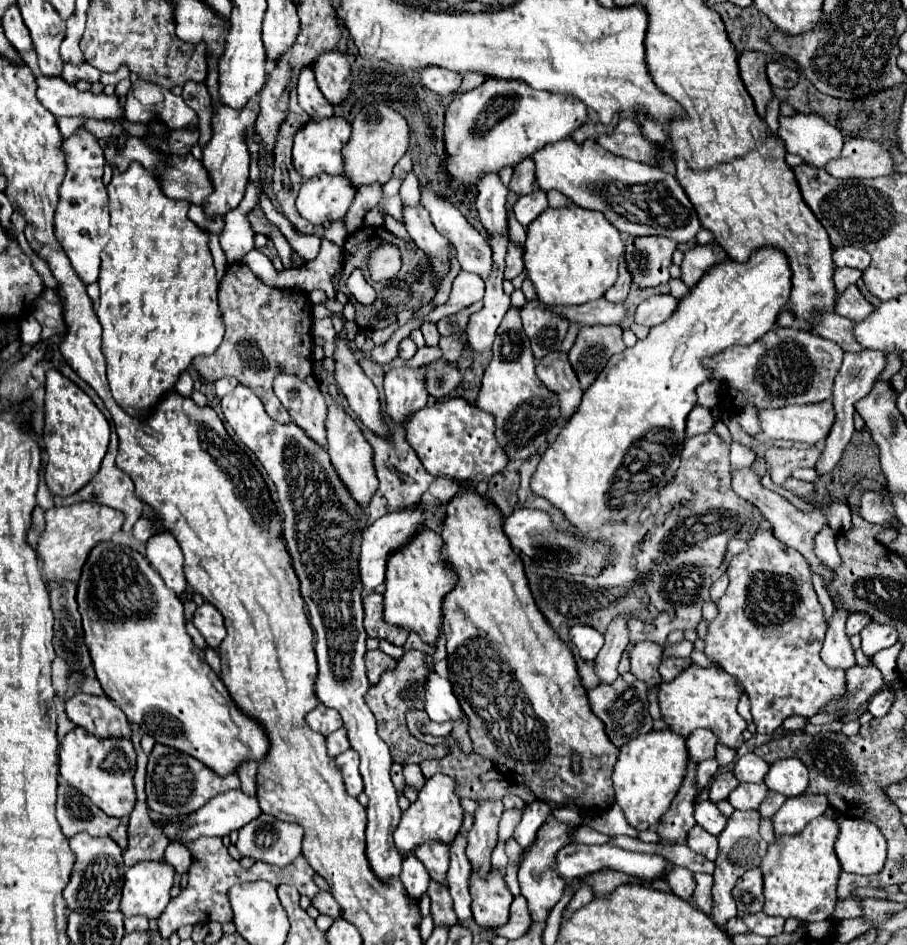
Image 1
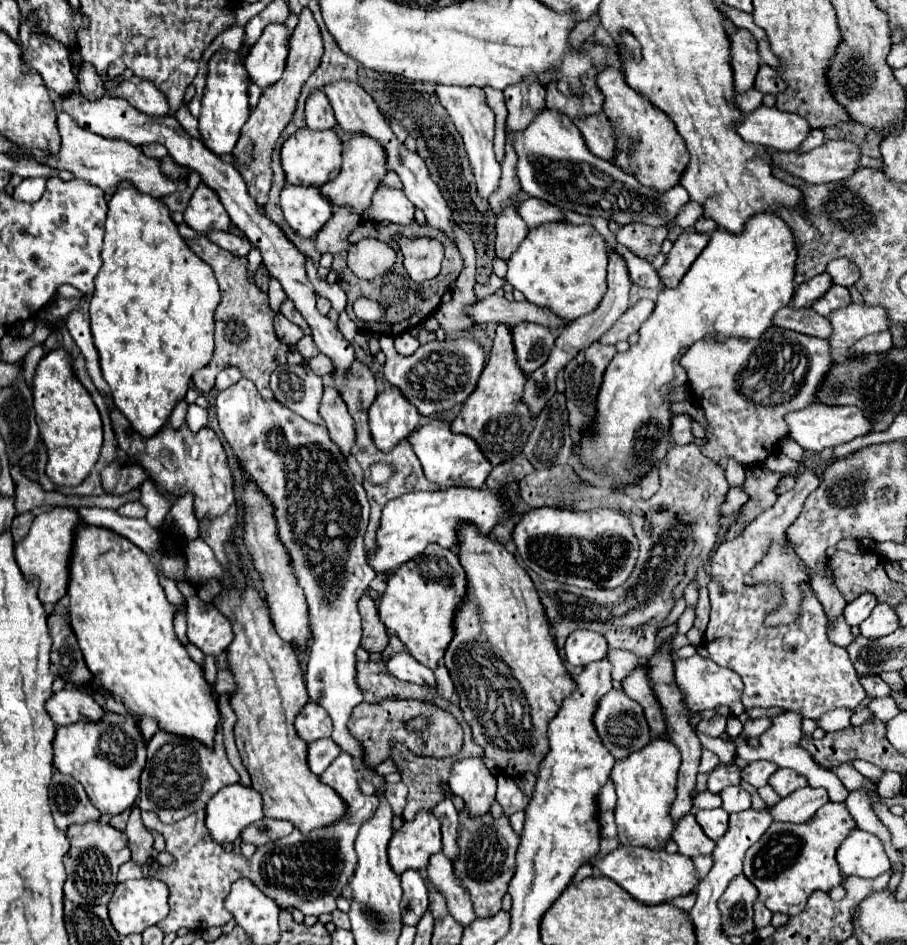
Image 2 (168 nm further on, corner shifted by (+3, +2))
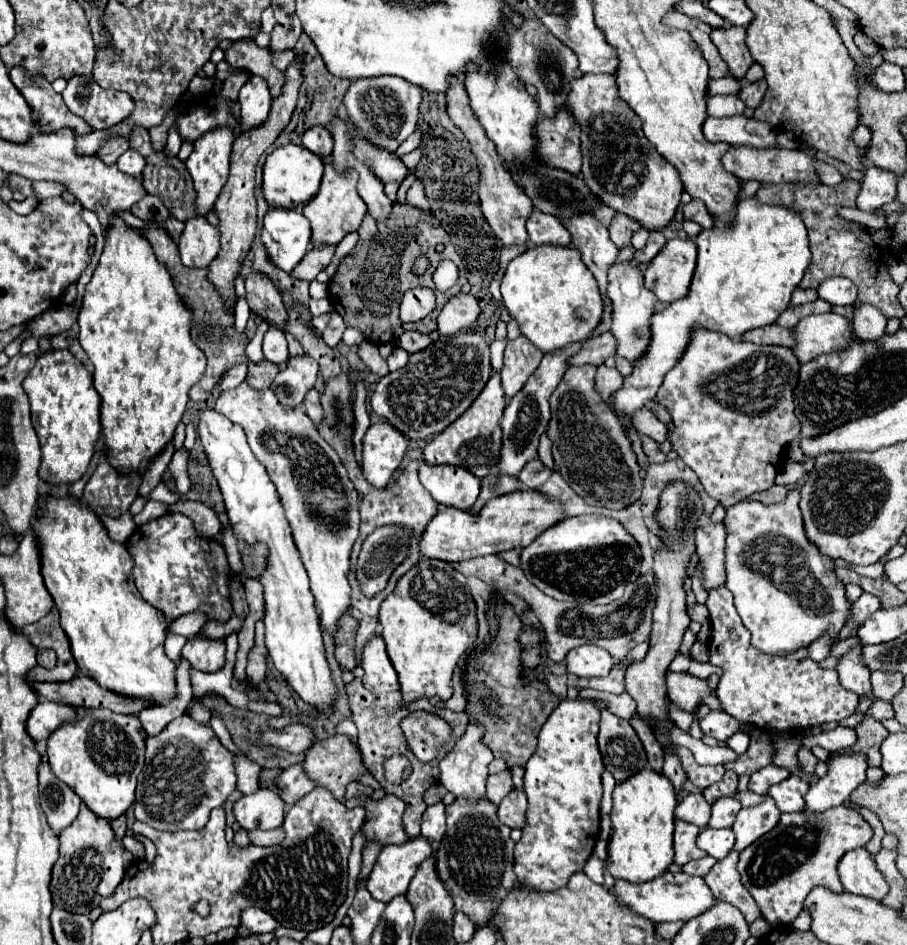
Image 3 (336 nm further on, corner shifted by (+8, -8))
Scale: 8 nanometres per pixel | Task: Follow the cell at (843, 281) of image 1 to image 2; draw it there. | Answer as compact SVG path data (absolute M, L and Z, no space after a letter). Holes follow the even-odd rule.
M818 274L812 280L804 282L798 286L798 290L794 292L794 308L808 308L812 302L816 302L824 292L828 292L828 288L832 286L830 276L828 274Z

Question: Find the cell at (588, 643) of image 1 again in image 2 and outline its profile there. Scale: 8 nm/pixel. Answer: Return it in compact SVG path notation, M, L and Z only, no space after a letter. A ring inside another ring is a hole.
M578 630L566 640L566 660L574 666L586 666L590 662L602 660L608 654L608 642L602 634L594 630Z

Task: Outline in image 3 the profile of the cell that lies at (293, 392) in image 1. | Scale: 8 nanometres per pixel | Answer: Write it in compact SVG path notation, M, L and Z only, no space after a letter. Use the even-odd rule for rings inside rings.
M309 356L289 358L289 364L279 372L271 384L277 400L287 408L297 408L303 404L305 394L315 386L319 366Z

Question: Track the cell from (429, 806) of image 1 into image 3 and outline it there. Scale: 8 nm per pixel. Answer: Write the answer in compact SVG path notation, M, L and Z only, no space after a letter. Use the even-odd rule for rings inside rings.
M423 836L409 838L405 844L389 844L379 854L371 874L369 892L381 902L391 902L397 894L405 894L419 864L431 856L431 844Z

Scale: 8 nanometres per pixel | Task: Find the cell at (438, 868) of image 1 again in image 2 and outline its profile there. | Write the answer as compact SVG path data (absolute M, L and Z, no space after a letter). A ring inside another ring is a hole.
M442 852L434 854L430 858L426 874L434 882L434 886L444 894L444 898L448 902L448 910L454 916L454 920L462 926L468 926L470 922L474 922L476 916L474 916L474 910L470 904L470 896L468 896L462 880L458 880L454 876L450 858Z

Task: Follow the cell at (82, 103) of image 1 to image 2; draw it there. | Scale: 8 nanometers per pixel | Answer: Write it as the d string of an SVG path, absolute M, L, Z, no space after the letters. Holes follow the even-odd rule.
M78 92L74 96L62 98L62 106L64 106L64 112L68 112L82 128L90 128L92 132L102 134L102 136L122 138L122 140L126 140L126 142L130 142L134 146L150 144L150 142L164 144L166 150L170 152L170 156L178 164L188 166L190 170L198 172L200 180L208 188L214 188L214 192L222 200L226 212L230 214L232 222L240 230L244 230L246 236L248 236L248 240L260 250L262 262L264 262L266 270L270 272L272 278L276 278L282 284L286 296L294 302L296 310L304 316L304 320L308 322L308 326L312 330L314 344L318 346L318 350L322 354L326 354L334 362L336 374L344 376L348 372L348 368L354 362L354 348L350 346L350 342L344 340L344 336L340 334L340 330L336 328L336 324L330 322L328 316L324 316L324 314L318 312L318 308L316 308L316 292L314 292L314 286L310 284L310 280L306 276L306 268L304 268L306 258L294 248L294 244L282 234L282 230L258 210L256 202L248 194L248 188L246 188L242 176L238 174L238 170L232 164L228 164L228 162L220 160L218 156L214 156L198 138L190 136L172 114L170 116L146 116L146 114L138 112L136 108L132 108L122 98L100 98L100 100L90 102L90 100L84 100L82 94L78 94Z

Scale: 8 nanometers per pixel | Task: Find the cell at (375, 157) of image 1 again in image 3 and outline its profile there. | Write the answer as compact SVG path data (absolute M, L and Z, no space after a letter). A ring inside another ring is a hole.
M327 158L321 188L317 196L303 206L303 214L309 218L313 226L313 244L339 244L345 234L355 232L367 214L365 202L357 194L357 172L347 170L345 174L341 174Z

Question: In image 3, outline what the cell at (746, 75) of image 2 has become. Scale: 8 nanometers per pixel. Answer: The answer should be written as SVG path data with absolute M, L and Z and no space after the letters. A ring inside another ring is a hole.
M743 26L715 28L711 32L711 40L717 46L725 64L729 66L729 76L741 82L753 64L753 56L745 44L745 28Z

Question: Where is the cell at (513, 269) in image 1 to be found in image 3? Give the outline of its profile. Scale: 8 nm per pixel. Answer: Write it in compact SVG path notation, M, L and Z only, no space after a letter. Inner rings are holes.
M453 82L453 88L447 90L447 114L453 120L453 124L457 128L461 128L463 136L467 138L471 152L477 160L477 168L481 174L481 182L479 182L479 198L481 198L481 208L483 208L483 216L487 218L489 226L493 228L493 232L497 234L497 238L503 242L503 246L513 246L513 244L527 244L527 230L525 230L525 222L533 210L533 204L529 202L529 198L525 198L525 194L521 194L521 188L513 182L509 170L505 170L493 142L489 142L483 126L477 122L477 118L473 116L471 108L469 108L469 98L465 94L465 88L461 82Z

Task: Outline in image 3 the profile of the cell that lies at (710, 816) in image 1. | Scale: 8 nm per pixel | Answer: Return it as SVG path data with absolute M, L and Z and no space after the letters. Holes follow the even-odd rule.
M707 826L701 830L701 834L697 838L697 846L717 860L725 858L731 852L733 842L735 842L735 836L733 836L731 828L719 828L717 830L717 828Z

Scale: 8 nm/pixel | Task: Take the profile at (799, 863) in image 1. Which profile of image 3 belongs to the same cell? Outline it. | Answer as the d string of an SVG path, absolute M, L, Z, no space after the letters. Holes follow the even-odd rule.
M835 806L821 814L781 814L779 824L771 832L739 854L737 870L763 918L771 926L789 926L801 912L803 900L813 886L823 886L837 894L843 892L837 876L837 862L845 852L865 846L871 836L871 826L855 808L847 806Z

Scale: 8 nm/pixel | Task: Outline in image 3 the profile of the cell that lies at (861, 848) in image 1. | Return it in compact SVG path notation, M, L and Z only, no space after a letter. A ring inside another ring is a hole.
M855 848L845 854L839 860L837 872L843 888L851 894L881 900L889 892L885 876L877 870L873 856L865 848Z

